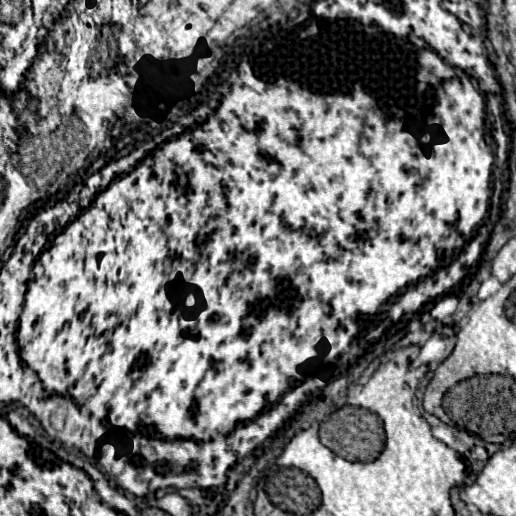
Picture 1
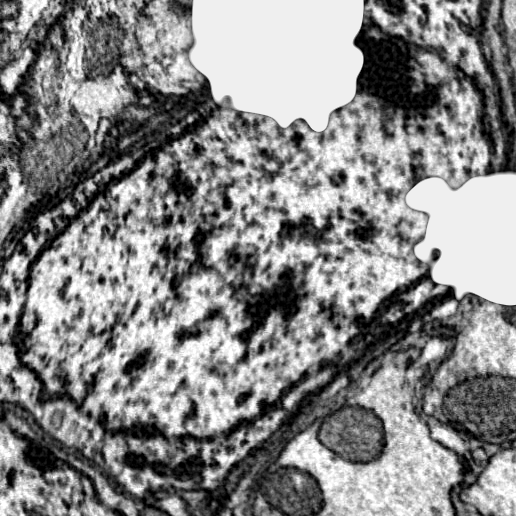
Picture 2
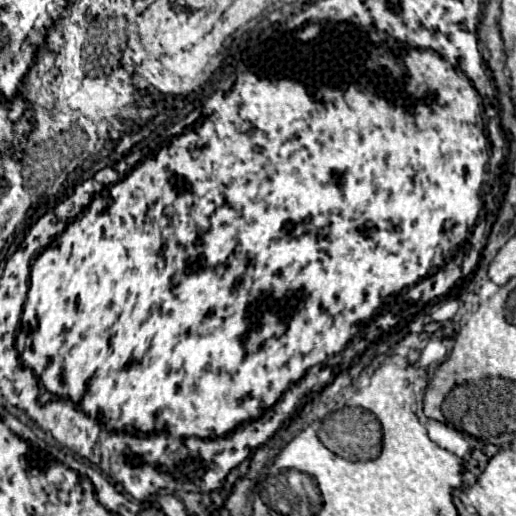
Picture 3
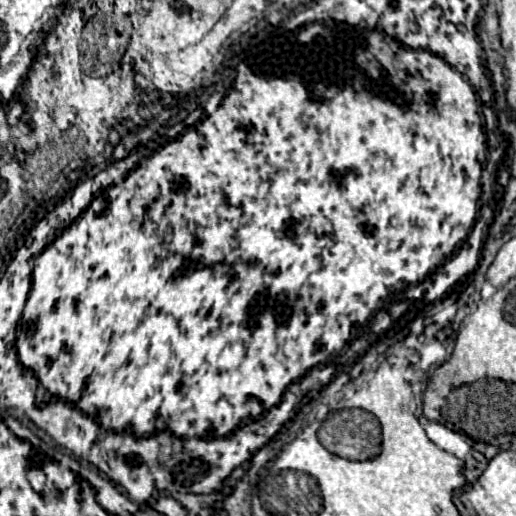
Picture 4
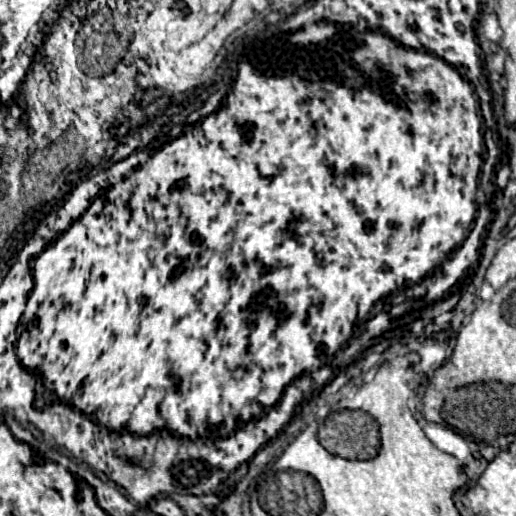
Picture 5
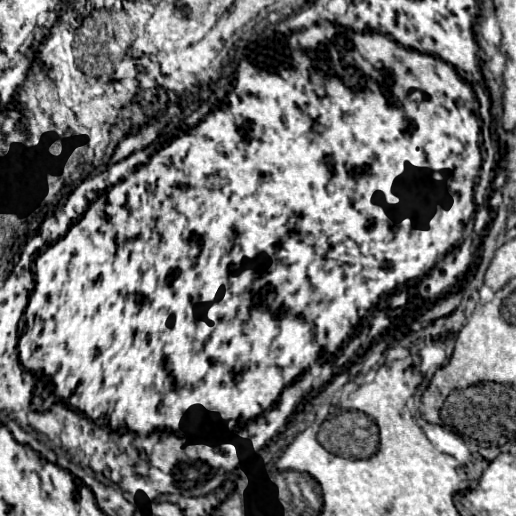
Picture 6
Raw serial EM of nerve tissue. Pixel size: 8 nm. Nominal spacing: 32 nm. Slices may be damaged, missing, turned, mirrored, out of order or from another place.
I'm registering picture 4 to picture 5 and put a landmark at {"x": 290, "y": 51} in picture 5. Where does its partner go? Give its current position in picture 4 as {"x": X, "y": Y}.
{"x": 290, "y": 51}

